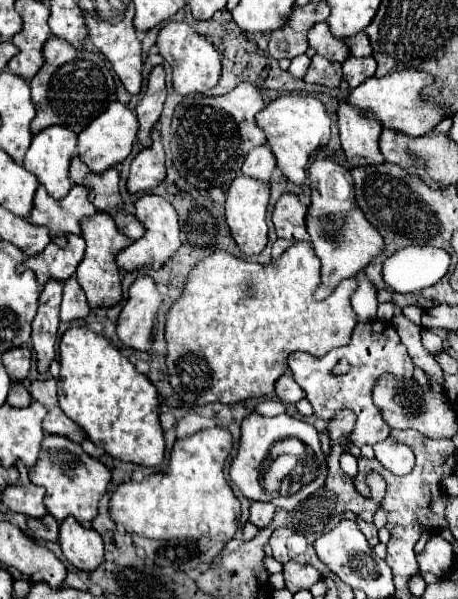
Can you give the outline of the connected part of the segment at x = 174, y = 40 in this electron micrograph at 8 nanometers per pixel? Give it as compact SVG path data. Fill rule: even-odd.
M169 21L157 35L156 45L159 55L171 65L173 89L179 95L203 93L212 89L221 75L220 55L203 35L199 35L191 25Z

